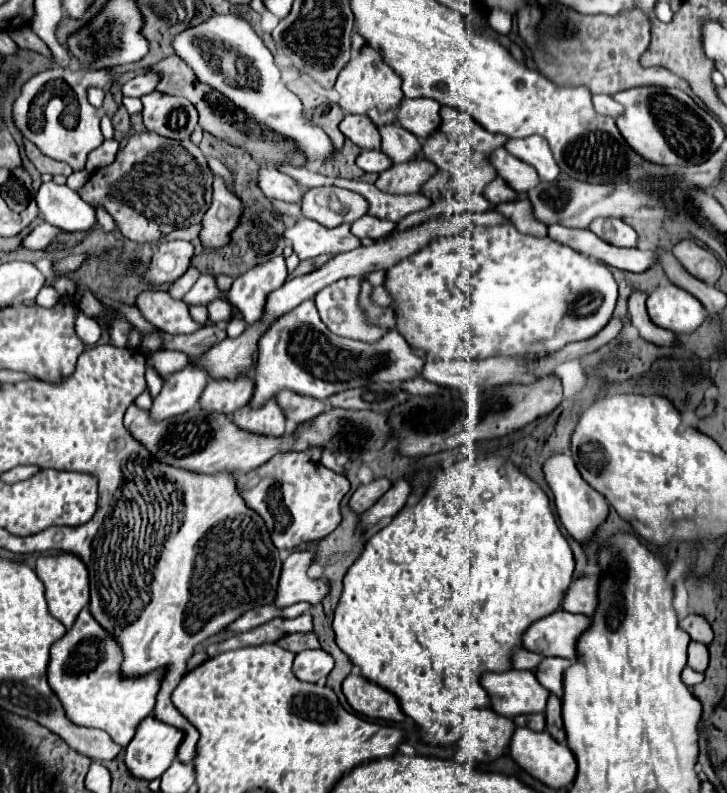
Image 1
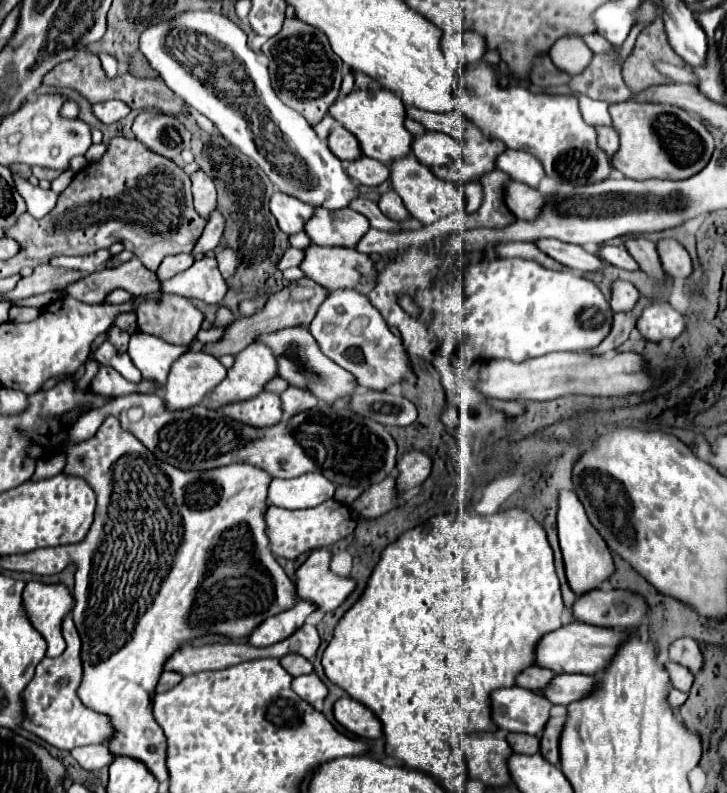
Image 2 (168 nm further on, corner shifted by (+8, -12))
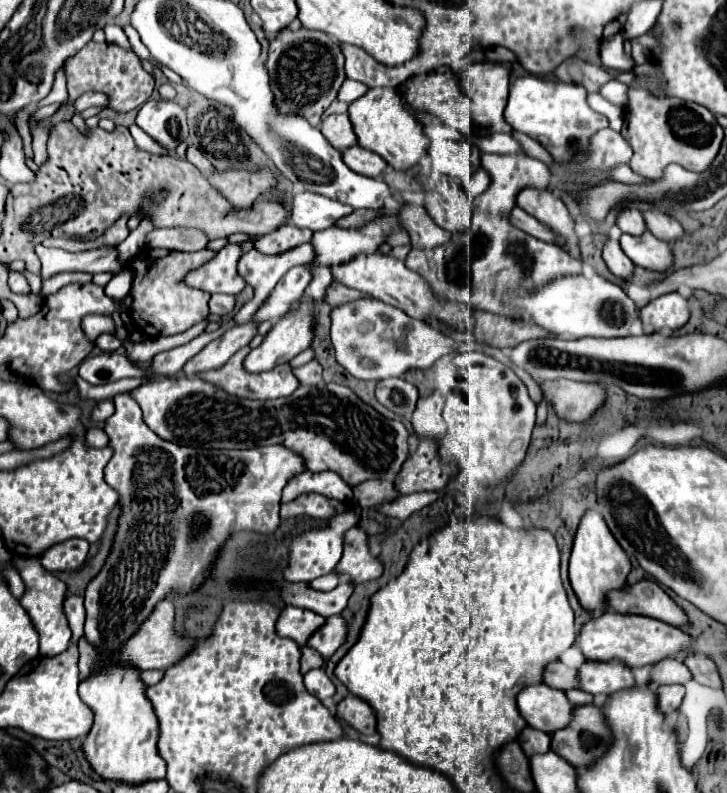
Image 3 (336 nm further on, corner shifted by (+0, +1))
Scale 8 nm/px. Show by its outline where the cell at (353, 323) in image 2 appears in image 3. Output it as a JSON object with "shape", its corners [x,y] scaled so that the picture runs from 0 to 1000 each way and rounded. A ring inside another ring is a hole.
{"shape":[[[517,376],[490,378],[457,391],[457,434],[462,456],[487,477],[528,479],[553,474],[567,464],[591,464],[605,449],[626,443],[626,430],[586,406],[569,404],[550,388],[534,386]]]}

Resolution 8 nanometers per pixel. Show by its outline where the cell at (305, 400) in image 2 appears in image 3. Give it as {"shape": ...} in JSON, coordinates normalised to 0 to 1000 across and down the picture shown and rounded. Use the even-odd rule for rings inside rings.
{"shape":[[[426,454],[418,462],[410,462],[402,467],[404,474],[413,479],[413,484],[424,484],[424,487],[435,487],[443,482],[443,462],[437,459],[437,454]]]}

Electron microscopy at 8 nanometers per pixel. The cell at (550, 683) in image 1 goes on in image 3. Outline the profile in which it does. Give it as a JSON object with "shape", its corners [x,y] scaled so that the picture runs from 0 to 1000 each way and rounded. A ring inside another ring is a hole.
{"shape":[[[803,835],[795,847],[798,868],[812,875],[845,875],[850,870],[861,870],[872,865],[872,852],[858,835]]]}

